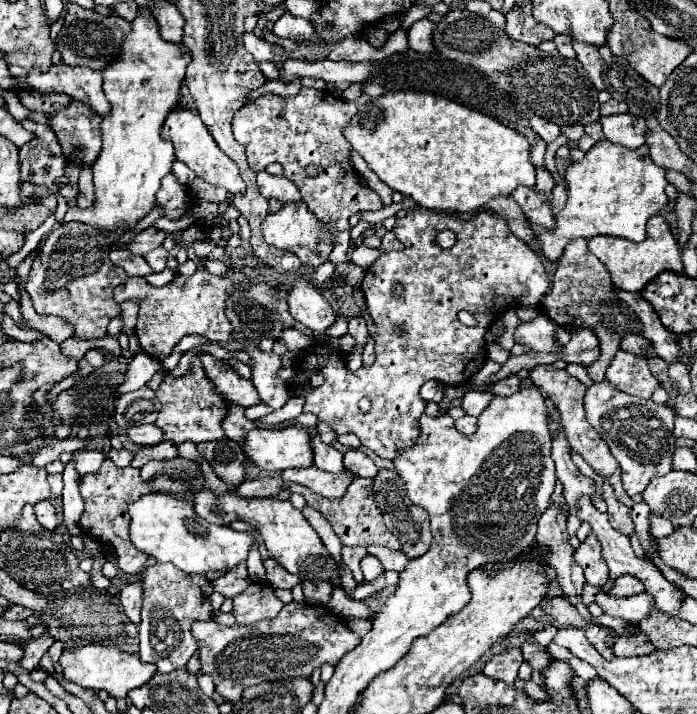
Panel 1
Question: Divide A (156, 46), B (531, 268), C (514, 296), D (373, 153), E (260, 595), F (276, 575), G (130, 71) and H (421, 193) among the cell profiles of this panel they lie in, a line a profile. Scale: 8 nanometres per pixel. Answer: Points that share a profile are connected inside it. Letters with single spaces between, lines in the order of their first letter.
A G
B C
D H
E
F

